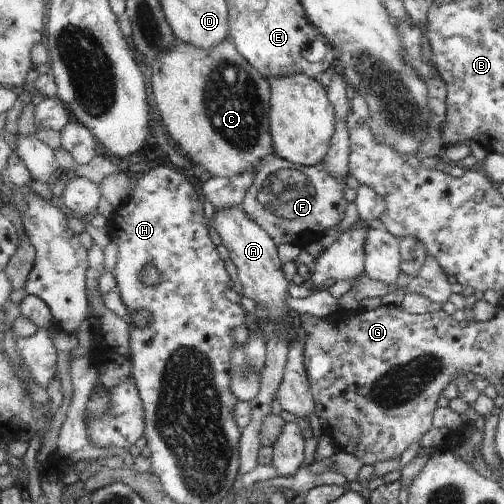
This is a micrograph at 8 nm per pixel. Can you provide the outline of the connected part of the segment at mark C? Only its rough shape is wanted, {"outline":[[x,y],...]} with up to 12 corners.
{"outline":[[231,41],[151,65],[156,109],[212,177],[276,151],[272,87]]}

